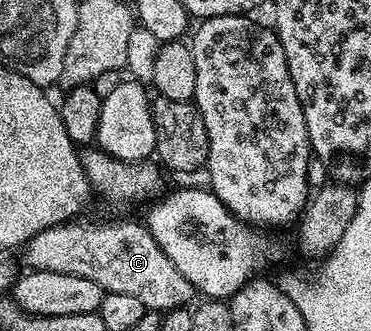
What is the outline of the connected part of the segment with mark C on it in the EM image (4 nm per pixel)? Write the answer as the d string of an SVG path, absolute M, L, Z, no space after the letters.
M80 222L59 223L50 229L42 229L42 233L29 239L22 248L25 263L23 266L34 271L53 271L54 273L70 273L74 277L86 277L86 281L94 281L94 285L101 287L105 293L126 293L129 297L138 297L138 301L142 301L144 308L149 311L167 313L193 302L194 289L190 281L186 281L186 277L178 273L178 265L174 265L174 261L170 261L170 257L162 253L162 249L156 244L143 222Z

